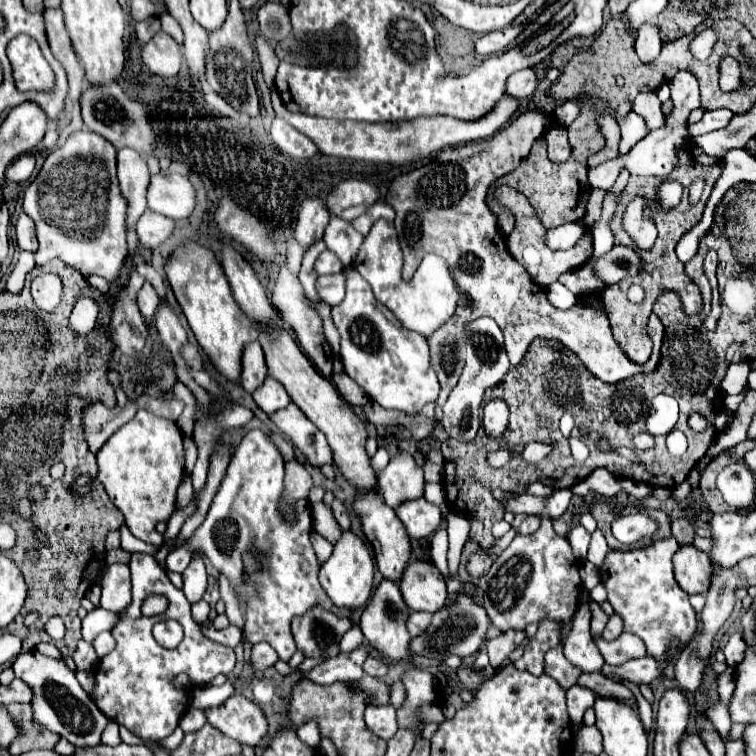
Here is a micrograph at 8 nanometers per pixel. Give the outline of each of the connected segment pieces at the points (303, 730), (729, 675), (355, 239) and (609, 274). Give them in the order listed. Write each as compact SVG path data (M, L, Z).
M311 720L296 730L297 736L311 748L318 749L321 741L317 722Z
M728 667L718 677L718 693L724 704L729 706L733 690L735 689L735 669Z
M331 216L329 224L325 228L323 240L325 240L327 248L333 250L345 266L349 266L353 262L353 258L357 256L357 250L363 242L363 234L357 234L357 230L353 228L351 222L347 222L339 216Z
M613 246L609 254L599 256L597 260L591 260L593 274L597 280L605 286L613 286L621 282L627 276L637 276L643 272L645 262L635 252L635 248L629 246Z

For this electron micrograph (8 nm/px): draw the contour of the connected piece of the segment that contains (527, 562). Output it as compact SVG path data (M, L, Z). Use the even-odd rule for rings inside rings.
M543 518L541 528L535 534L517 534L477 584L483 598L483 608L487 610L491 624L501 632L511 628L523 630L527 624L547 618L562 623L561 642L545 654L545 674L557 678L557 682L561 682L565 688L573 686L581 674L581 668L571 664L563 654L564 642L572 628L572 618L583 588L579 568L581 562L573 556L569 540L555 534L551 520Z

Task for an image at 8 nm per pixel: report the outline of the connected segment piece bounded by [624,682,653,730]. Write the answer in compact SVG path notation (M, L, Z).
M624 682L624 684L635 695L637 712L639 712L639 718L641 718L641 722L643 722L645 730L651 730L651 724L653 724L653 718L651 718L651 704L649 704L649 702L643 698L643 694L641 694L638 686L631 684L631 682Z

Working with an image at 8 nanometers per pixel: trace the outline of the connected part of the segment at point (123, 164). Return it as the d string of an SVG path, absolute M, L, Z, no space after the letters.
M123 148L117 152L117 178L121 184L121 192L129 200L129 218L127 226L135 224L137 218L147 208L147 186L149 186L149 168L143 156L139 156L131 148Z

